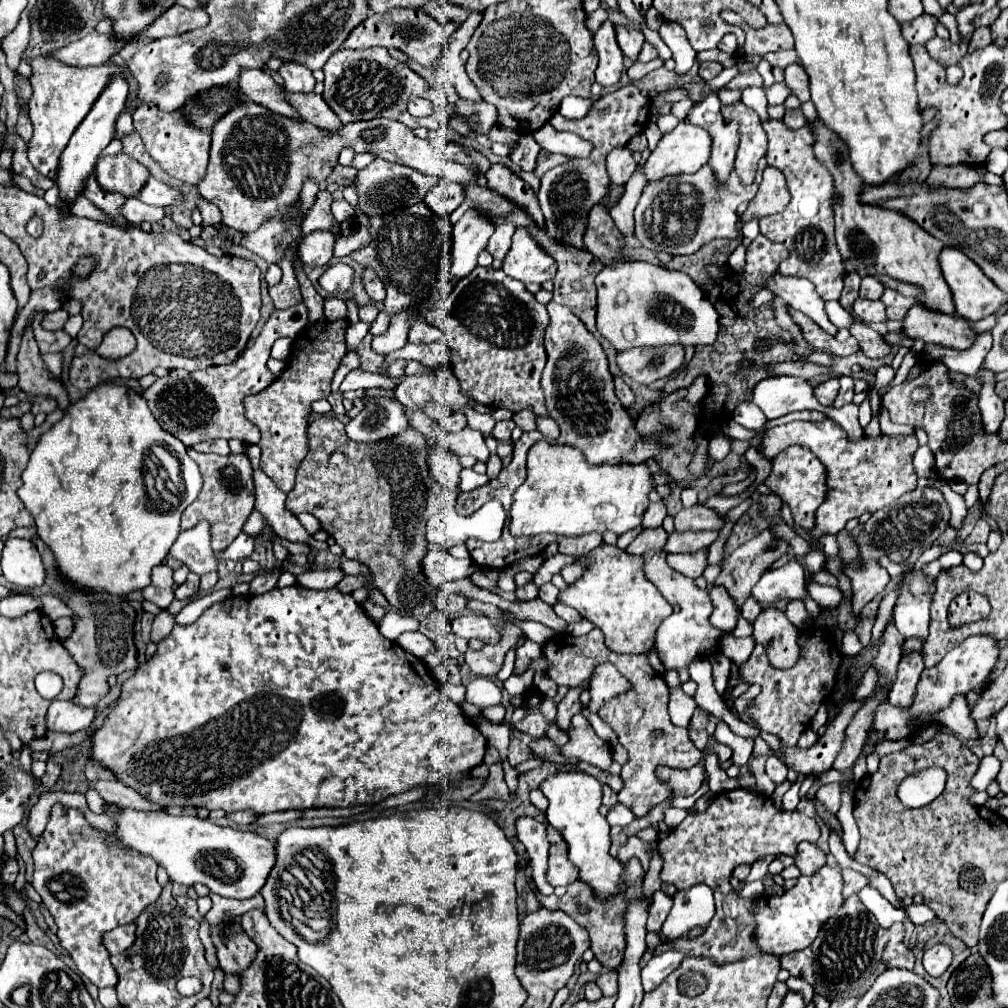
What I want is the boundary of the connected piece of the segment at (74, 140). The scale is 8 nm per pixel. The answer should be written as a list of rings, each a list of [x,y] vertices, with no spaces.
[[[112,74],[110,82],[106,84],[106,88],[102,90],[102,94],[98,96],[98,100],[94,102],[92,110],[88,112],[88,116],[80,122],[80,126],[76,128],[76,132],[72,134],[68,146],[64,148],[62,156],[60,156],[60,170],[58,170],[58,188],[60,188],[60,198],[64,200],[74,200],[76,196],[80,196],[80,190],[84,186],[84,180],[88,178],[88,174],[94,170],[98,154],[110,144],[110,140],[114,138],[116,132],[116,120],[124,108],[128,96],[128,84],[120,74]]]

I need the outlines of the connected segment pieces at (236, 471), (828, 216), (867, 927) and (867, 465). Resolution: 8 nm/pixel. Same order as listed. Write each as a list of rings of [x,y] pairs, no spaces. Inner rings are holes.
[[[188,448],[188,456],[198,464],[204,486],[200,496],[184,510],[180,530],[190,530],[198,522],[206,520],[210,524],[210,546],[212,550],[224,550],[232,544],[232,540],[240,534],[246,518],[254,510],[254,478],[252,478],[252,466],[246,458],[246,454],[202,454],[192,448]]]
[[[770,120],[764,124],[768,134],[768,154],[766,160],[770,166],[782,170],[788,182],[788,190],[792,194],[790,204],[784,212],[772,214],[760,220],[760,232],[772,240],[780,242],[788,248],[788,258],[780,262],[780,274],[792,274],[810,280],[816,286],[816,292],[822,300],[838,300],[842,282],[844,282],[844,266],[838,248],[834,246],[834,214],[832,214],[832,176],[828,170],[816,160],[812,152],[812,134],[804,126],[796,132],[788,130],[782,120]],[[820,232],[824,234],[824,242],[820,242]]]
[[[854,894],[844,900],[838,914],[822,926],[818,938],[808,948],[780,956],[780,964],[792,976],[800,976],[810,982],[818,994],[828,996],[830,1000],[840,992],[858,996],[864,994],[864,990],[868,990],[868,986],[872,986],[878,974],[886,968],[914,968],[914,954],[902,940],[904,924],[882,928],[874,914],[870,914]]]
[[[790,422],[784,426],[774,426],[764,432],[758,452],[764,458],[774,458],[788,444],[802,444],[810,448],[828,470],[828,498],[816,510],[814,528],[808,530],[808,546],[818,542],[824,534],[836,534],[848,520],[860,518],[862,512],[876,512],[896,498],[916,488],[916,474],[912,470],[912,454],[918,448],[914,434],[910,436],[880,436],[876,440],[864,438],[860,442],[850,442],[846,432],[834,422]]]

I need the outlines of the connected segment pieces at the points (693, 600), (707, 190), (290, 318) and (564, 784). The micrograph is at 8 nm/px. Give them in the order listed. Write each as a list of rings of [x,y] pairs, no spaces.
[[[656,550],[656,552],[646,552],[644,554],[644,570],[648,574],[648,578],[654,582],[654,586],[662,592],[662,596],[678,608],[678,612],[674,612],[670,618],[666,618],[660,628],[656,630],[656,638],[654,638],[654,650],[658,654],[658,658],[664,664],[664,670],[674,670],[680,676],[680,682],[688,682],[690,674],[688,674],[688,666],[698,660],[698,658],[712,658],[716,654],[720,654],[720,640],[724,636],[728,636],[728,632],[722,632],[718,628],[714,628],[710,624],[710,614],[712,614],[712,604],[708,598],[706,590],[700,590],[692,578],[672,570],[666,564],[666,552],[664,550]]]
[[[706,164],[696,174],[678,174],[648,182],[634,210],[636,238],[642,246],[672,256],[694,254],[714,238],[736,238],[736,208],[740,202],[750,202],[756,188],[756,184],[742,186],[734,172],[724,186],[716,186],[712,168]]]
[[[300,302],[288,310],[274,310],[264,330],[252,344],[228,366],[212,366],[198,372],[172,370],[168,376],[158,378],[146,392],[144,398],[154,412],[156,420],[164,430],[174,434],[184,446],[194,446],[204,440],[232,440],[238,438],[244,444],[258,444],[258,428],[246,420],[242,398],[268,388],[274,376],[266,368],[272,344],[282,336],[296,336],[308,324],[308,308]]]
[[[558,772],[548,776],[540,790],[548,798],[546,818],[568,844],[568,858],[580,870],[578,878],[588,884],[598,902],[616,898],[620,894],[620,862],[610,856],[610,824],[598,812],[602,804],[600,782],[584,772]]]

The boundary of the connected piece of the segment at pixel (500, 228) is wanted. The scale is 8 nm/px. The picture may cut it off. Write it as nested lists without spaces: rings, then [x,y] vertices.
[[[502,222],[502,224],[498,224],[496,226],[496,230],[494,230],[494,234],[490,236],[490,240],[488,240],[488,252],[494,256],[494,258],[498,258],[498,260],[502,260],[504,256],[506,256],[506,252],[510,250],[510,240],[512,240],[512,234],[514,234],[514,224],[512,222]]]

